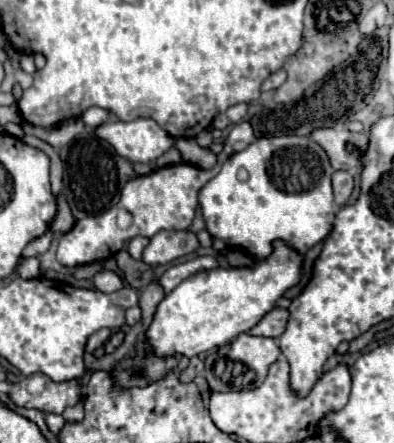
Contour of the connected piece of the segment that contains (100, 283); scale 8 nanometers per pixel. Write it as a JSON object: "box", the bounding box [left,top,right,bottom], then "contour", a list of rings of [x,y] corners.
{"box":[95,271,123,293],"contour":[[[101,271],[101,273],[95,275],[95,287],[103,293],[113,293],[113,291],[121,289],[123,283],[113,271]]]}

